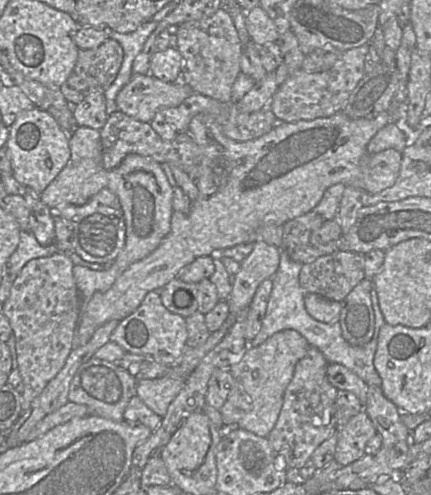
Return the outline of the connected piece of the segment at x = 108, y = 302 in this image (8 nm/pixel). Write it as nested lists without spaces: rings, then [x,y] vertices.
[[[388,110],[374,119],[351,119],[339,111],[330,117],[310,121],[277,123],[269,133],[254,140],[239,142],[224,135],[214,116],[206,113],[195,115],[187,131],[202,152],[199,175],[194,180],[198,188],[197,199],[191,202],[189,213],[173,211],[169,233],[151,254],[131,264],[109,290],[94,293],[83,307],[73,338],[73,348],[85,345],[96,329],[106,322],[121,321],[132,314],[148,292],[159,291],[198,257],[216,255],[224,249],[247,244],[248,237],[262,225],[284,225],[312,211],[330,186],[342,183],[370,194],[393,186],[399,177],[402,153],[393,148],[375,154],[367,152],[369,141],[389,123],[396,122],[391,122]]]

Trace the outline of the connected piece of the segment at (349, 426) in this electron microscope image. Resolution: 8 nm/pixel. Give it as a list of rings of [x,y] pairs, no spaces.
[[[362,410],[339,428],[334,461],[342,466],[358,461],[366,454],[366,444],[376,433],[370,417]]]

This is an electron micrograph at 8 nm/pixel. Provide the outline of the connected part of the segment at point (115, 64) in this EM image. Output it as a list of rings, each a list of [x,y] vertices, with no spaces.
[[[109,39],[97,48],[79,49],[76,65],[60,87],[71,105],[92,93],[105,93],[116,79],[123,62],[123,48]]]

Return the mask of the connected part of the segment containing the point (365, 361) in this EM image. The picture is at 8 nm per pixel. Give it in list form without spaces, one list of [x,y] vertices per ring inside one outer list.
[[[281,250],[278,270],[273,277],[270,278],[272,279],[273,287],[265,317],[262,321],[259,333],[250,342],[250,346],[259,346],[273,334],[285,329],[293,329],[299,332],[308,341],[310,346],[318,348],[329,364],[341,364],[358,375],[368,386],[374,385],[381,387],[382,379],[374,366],[374,357],[378,346],[380,329],[386,321],[380,309],[377,291],[374,289],[371,290],[371,300],[375,314],[375,330],[373,337],[366,345],[352,346],[343,337],[339,321],[336,323],[320,322],[311,317],[307,312],[305,308],[305,296],[307,292],[299,283],[299,274],[303,265],[303,263],[293,261],[287,251]]]

